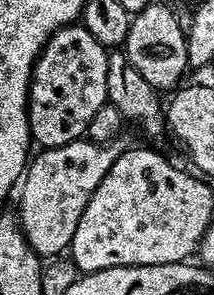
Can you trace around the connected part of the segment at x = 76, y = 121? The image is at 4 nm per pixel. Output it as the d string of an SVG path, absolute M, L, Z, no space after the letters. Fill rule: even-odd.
M80 23L65 25L48 38L32 66L32 83L28 86L28 131L37 146L62 147L87 134L90 119L108 101L108 54L109 50Z

